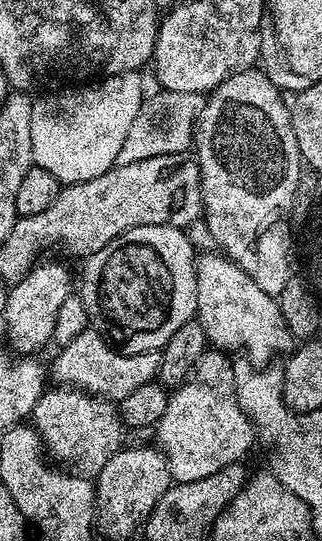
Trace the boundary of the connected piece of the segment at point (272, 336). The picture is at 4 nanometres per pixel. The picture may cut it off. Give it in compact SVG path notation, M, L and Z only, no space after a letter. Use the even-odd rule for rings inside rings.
M214 253L215 255L203 255L200 254L195 261L195 272L197 273L197 305L195 306L195 314L197 316L197 321L201 325L201 329L207 335L208 344L212 348L218 349L224 353L232 353L231 351L239 351L235 353L242 353L246 358L250 359L252 363L256 365L267 365L280 355L280 357L286 356L288 352L292 350L293 340L289 329L285 325L285 317L281 317L281 309L279 308L279 301L276 296L270 295L269 293L264 293L263 290L258 287L258 285L253 285L253 281L250 277L245 274L244 271L240 269L235 262L228 259L226 255L222 253Z

